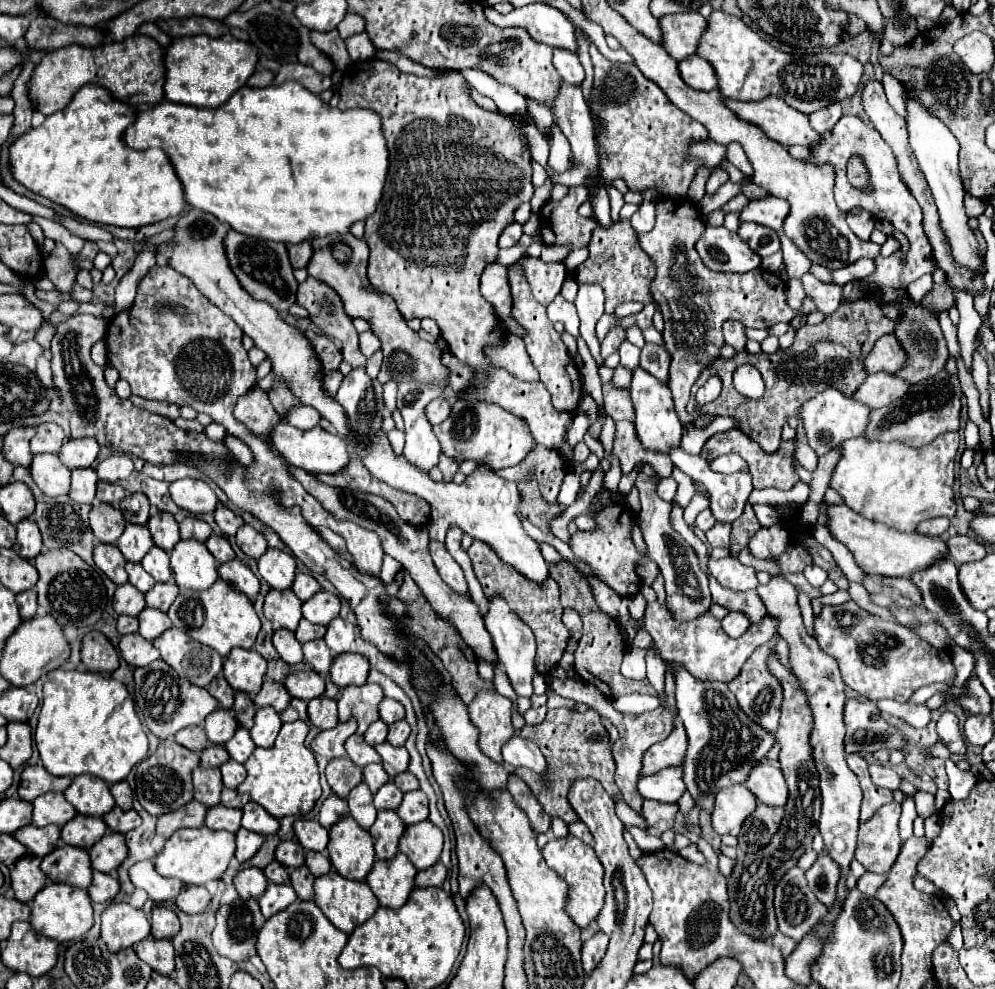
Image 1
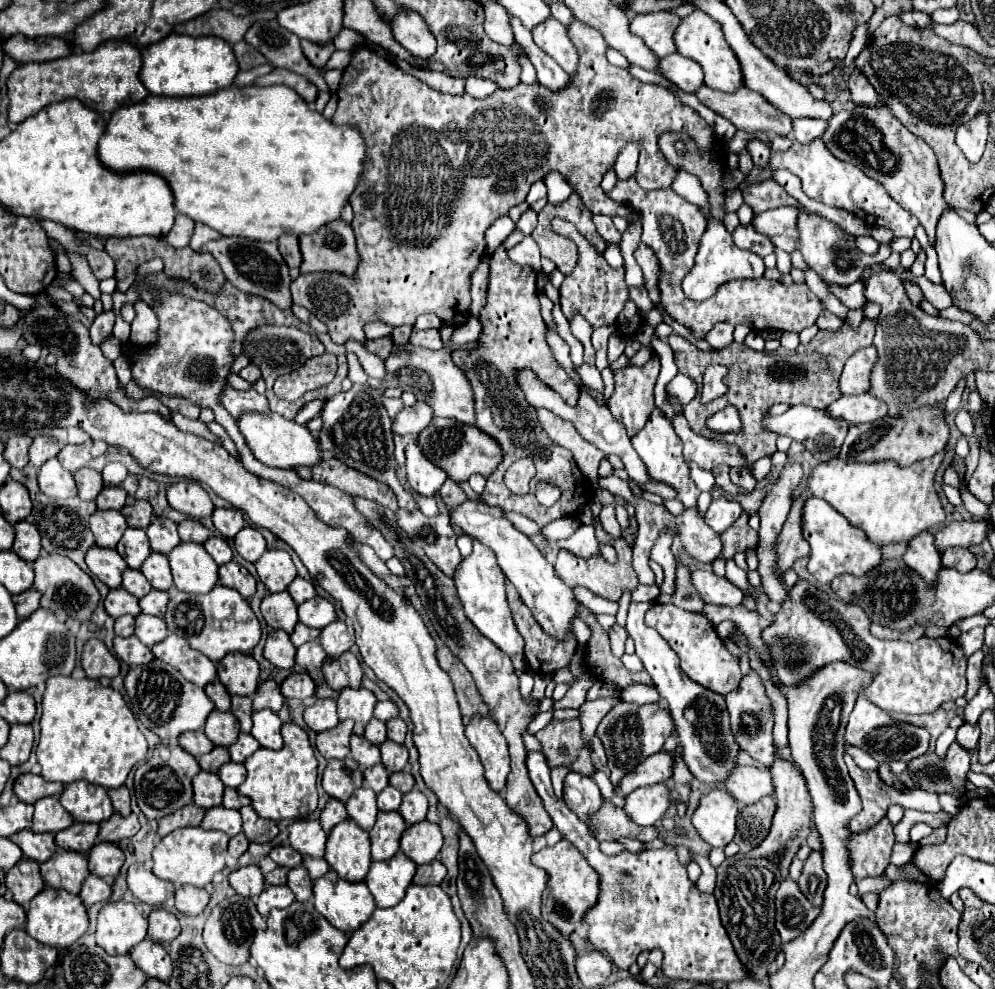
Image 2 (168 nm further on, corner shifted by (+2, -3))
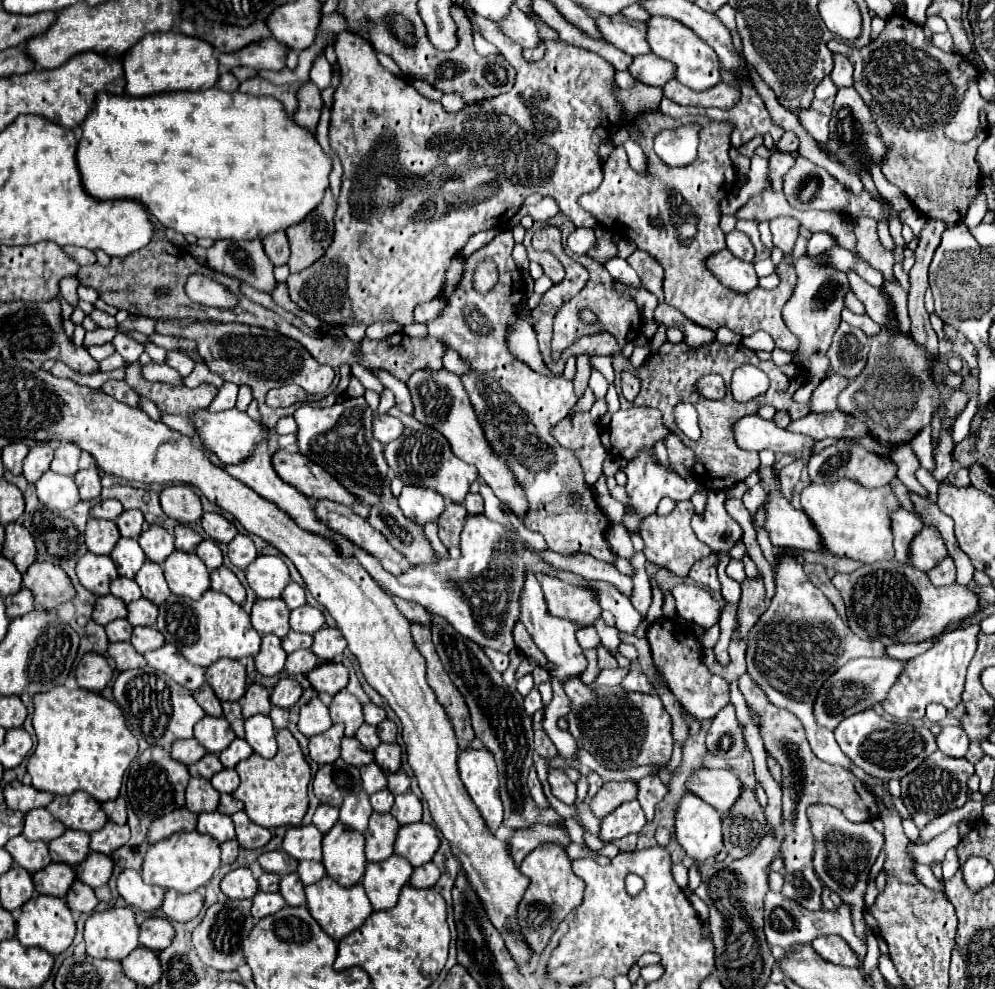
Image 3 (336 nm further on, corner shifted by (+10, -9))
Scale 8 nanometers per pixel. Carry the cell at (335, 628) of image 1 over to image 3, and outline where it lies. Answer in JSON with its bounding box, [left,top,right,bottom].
[312,628,346,662]

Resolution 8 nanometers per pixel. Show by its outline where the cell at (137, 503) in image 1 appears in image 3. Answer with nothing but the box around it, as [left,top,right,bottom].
[116,510,144,538]

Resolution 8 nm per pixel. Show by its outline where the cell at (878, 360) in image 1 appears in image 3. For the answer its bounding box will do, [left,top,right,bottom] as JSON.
[810,374,848,412]

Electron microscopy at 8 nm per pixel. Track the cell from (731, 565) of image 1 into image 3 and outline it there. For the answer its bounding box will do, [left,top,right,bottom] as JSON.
[672,584,720,628]

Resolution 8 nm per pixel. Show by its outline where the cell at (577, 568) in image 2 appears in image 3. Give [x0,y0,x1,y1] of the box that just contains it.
[540,574,602,626]

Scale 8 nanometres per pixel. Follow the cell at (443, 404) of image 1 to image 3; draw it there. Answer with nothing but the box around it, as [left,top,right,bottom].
[372,414,404,444]

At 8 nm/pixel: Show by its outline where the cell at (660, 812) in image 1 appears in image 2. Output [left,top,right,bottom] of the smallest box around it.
[588,802,658,842]

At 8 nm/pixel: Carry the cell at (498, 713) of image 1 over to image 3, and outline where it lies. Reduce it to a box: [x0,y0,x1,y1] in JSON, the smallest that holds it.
[458,748,502,832]

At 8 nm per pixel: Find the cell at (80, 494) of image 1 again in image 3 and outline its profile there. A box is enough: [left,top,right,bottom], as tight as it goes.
[76,466,100,500]

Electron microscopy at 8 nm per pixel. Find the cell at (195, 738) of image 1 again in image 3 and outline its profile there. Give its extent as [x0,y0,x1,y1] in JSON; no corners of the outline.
[172,738,206,764]

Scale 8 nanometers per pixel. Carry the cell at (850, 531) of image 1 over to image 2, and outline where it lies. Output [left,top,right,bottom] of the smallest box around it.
[802,496,882,584]

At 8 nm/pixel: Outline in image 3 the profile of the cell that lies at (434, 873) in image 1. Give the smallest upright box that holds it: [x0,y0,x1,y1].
[410,862,440,888]

